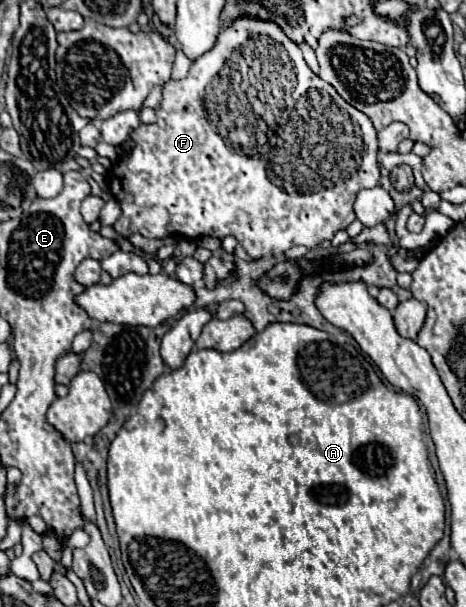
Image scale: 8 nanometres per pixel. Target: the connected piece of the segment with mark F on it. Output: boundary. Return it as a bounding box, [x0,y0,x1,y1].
[108,18,380,262]

